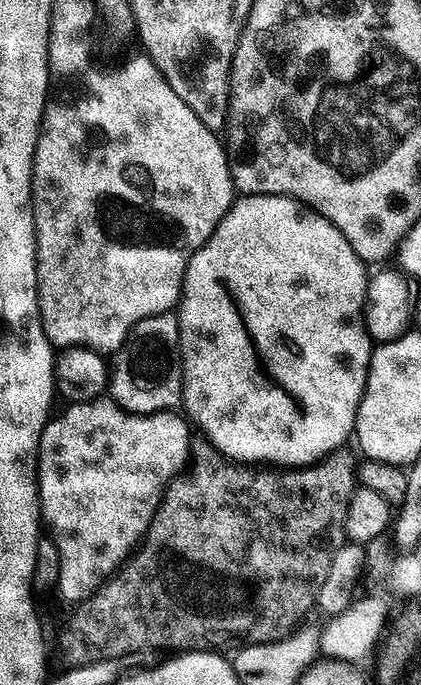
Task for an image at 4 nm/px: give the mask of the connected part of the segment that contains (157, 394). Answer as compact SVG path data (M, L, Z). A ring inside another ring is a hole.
M163 312L150 318L142 318L130 330L124 345L110 360L110 396L127 412L148 416L151 412L171 412L181 407L184 399L182 358L180 357L180 322L172 312Z

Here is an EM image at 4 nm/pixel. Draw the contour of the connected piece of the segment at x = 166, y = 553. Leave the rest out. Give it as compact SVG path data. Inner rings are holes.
M199 438L200 440L193 439L190 444L190 463L187 465L185 471L181 472L179 476L172 479L167 488L164 490L164 497L160 499L160 505L156 507L156 513L152 519L152 525L148 527L147 532L144 533L142 543L129 555L128 559L122 564L115 576L111 576L105 584L99 588L90 599L77 603L76 608L72 612L72 617L64 624L64 629L60 632L60 652L64 655L64 660L68 668L76 668L82 666L89 666L94 662L100 662L103 659L118 658L120 655L132 654L135 651L152 652L156 648L178 648L174 650L224 650L227 644L236 644L235 646L244 646L250 644L266 644L274 643L289 634L297 631L300 619L307 614L308 611L313 611L316 603L316 596L320 592L322 582L326 582L326 573L330 571L330 562L334 562L334 554L346 542L344 534L344 523L346 522L346 506L350 502L353 492L358 487L356 478L356 465L358 463L357 457L352 457L348 453L347 447L338 448L336 451L331 452L329 456L325 456L323 460L318 460L314 464L308 465L307 468L298 468L295 470L257 470L255 467L247 464L241 464L235 460L229 460L227 456L222 455L220 451L215 448L206 438Z

